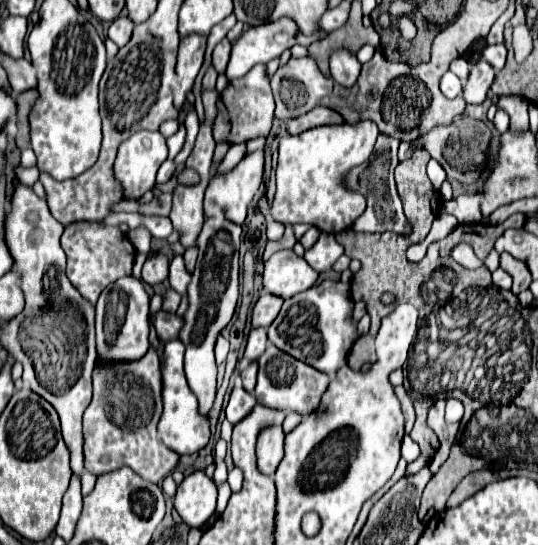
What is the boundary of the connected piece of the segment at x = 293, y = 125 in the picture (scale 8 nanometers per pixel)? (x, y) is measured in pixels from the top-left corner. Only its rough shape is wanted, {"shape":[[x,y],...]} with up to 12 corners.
{"shape":[[326,106],[288,122],[290,134],[328,124],[344,124],[344,118]]}

